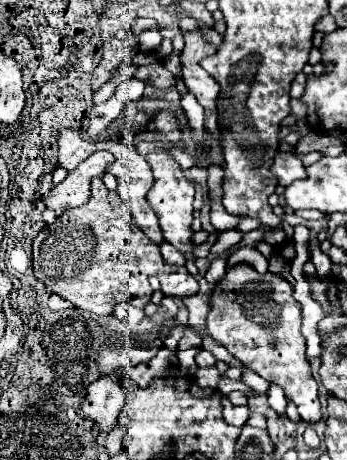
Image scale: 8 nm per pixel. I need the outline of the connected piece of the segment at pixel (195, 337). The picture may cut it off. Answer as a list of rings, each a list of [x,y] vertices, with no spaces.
[[[187,326],[181,340],[179,340],[179,348],[177,350],[187,350],[187,348],[195,348],[195,346],[201,346],[203,344],[203,336],[197,328],[193,326]]]

